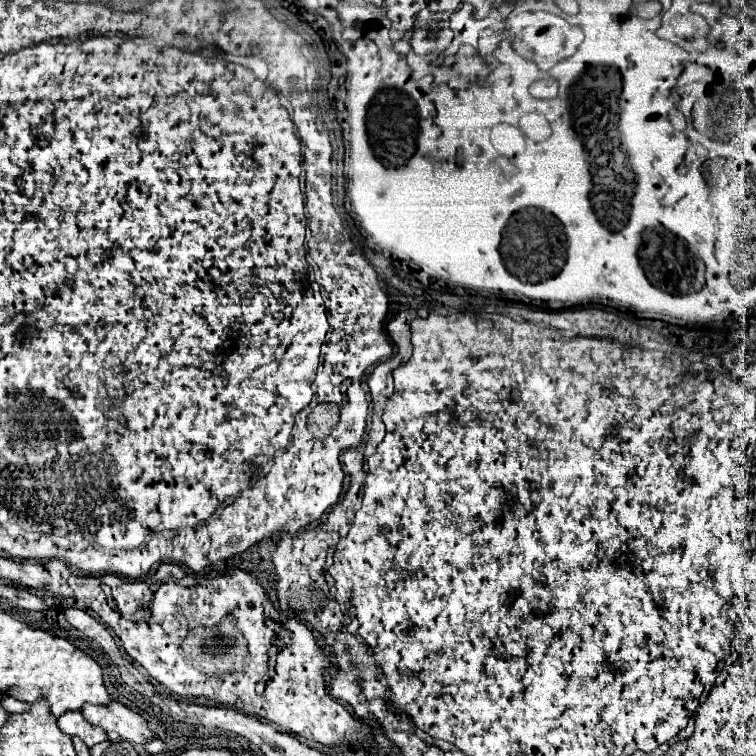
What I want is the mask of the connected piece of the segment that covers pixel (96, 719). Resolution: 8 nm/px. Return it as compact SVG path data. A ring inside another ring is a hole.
M112 702L110 706L88 704L86 708L82 708L82 716L88 722L104 728L106 732L120 734L120 738L132 744L146 744L156 738L156 734L148 728L148 722L120 702Z

